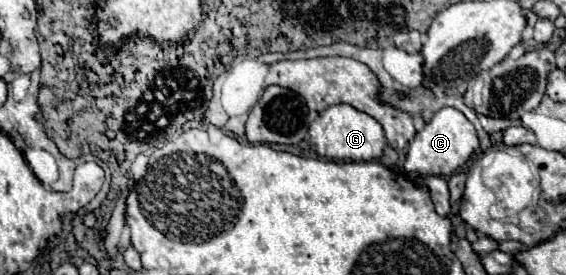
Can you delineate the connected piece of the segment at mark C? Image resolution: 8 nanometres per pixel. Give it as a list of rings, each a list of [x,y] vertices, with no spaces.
[[[443,108],[439,110],[421,132],[415,134],[413,142],[409,144],[407,160],[405,160],[405,174],[409,178],[427,178],[431,174],[435,176],[451,176],[457,168],[461,168],[471,154],[479,148],[479,138],[475,132],[475,126],[463,116],[463,112],[455,108]]]

